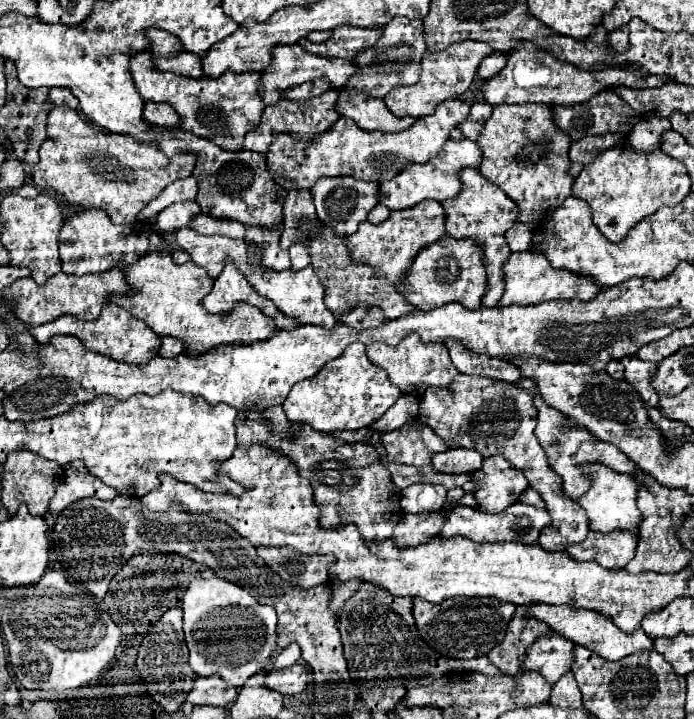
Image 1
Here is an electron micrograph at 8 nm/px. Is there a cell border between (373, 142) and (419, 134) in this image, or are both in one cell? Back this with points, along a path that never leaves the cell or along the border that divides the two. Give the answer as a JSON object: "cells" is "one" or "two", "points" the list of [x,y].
{"cells":"one","points":[[395,142]]}

